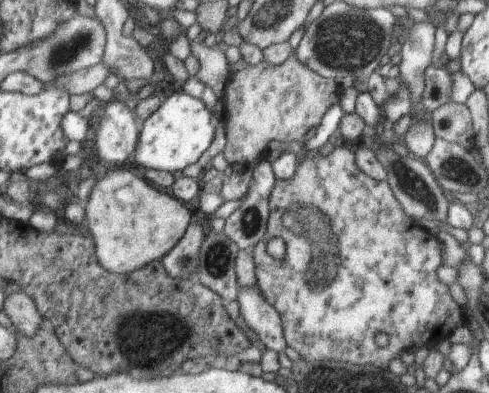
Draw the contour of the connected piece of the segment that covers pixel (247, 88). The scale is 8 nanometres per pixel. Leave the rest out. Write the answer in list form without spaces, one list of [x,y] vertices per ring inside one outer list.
[[[294,52],[283,64],[272,65],[264,60],[257,66],[246,66],[232,74],[225,85],[222,97],[226,123],[226,148],[223,153],[226,161],[229,165],[241,163],[242,166],[253,167],[266,156],[270,142],[288,144],[304,141],[309,129],[319,127],[325,112],[340,102],[341,92],[342,88],[334,80],[324,79],[301,64]]]

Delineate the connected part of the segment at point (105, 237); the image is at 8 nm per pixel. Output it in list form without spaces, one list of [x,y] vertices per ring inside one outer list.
[[[120,166],[108,170],[106,176],[96,182],[85,206],[84,218],[94,238],[98,265],[114,274],[129,274],[154,260],[162,261],[185,237],[192,220],[182,202],[166,192],[158,192],[146,180],[140,182],[140,176]]]

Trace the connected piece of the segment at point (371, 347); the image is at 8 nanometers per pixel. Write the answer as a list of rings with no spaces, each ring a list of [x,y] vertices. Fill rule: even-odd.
[[[340,145],[328,156],[322,156],[317,152],[311,153],[298,164],[291,179],[278,179],[275,189],[270,194],[270,215],[266,234],[252,254],[257,286],[262,296],[279,312],[287,346],[298,352],[305,362],[336,360],[362,366],[374,364],[378,368],[388,369],[390,361],[398,356],[402,357],[401,353],[404,350],[413,350],[424,343],[436,344],[446,338],[452,340],[457,334],[465,331],[467,322],[465,308],[453,300],[449,290],[450,285],[441,280],[440,269],[443,267],[444,260],[442,260],[442,246],[438,238],[426,232],[416,222],[416,217],[409,216],[404,211],[387,181],[374,180],[358,168],[354,149],[348,150]],[[382,332],[389,338],[388,344],[384,347],[378,346],[375,341],[376,335]]]

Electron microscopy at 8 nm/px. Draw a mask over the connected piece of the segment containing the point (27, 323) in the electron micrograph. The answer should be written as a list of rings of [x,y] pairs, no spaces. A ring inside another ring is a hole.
[[[22,290],[5,298],[3,311],[12,321],[12,328],[26,337],[33,337],[46,318],[39,303]]]

